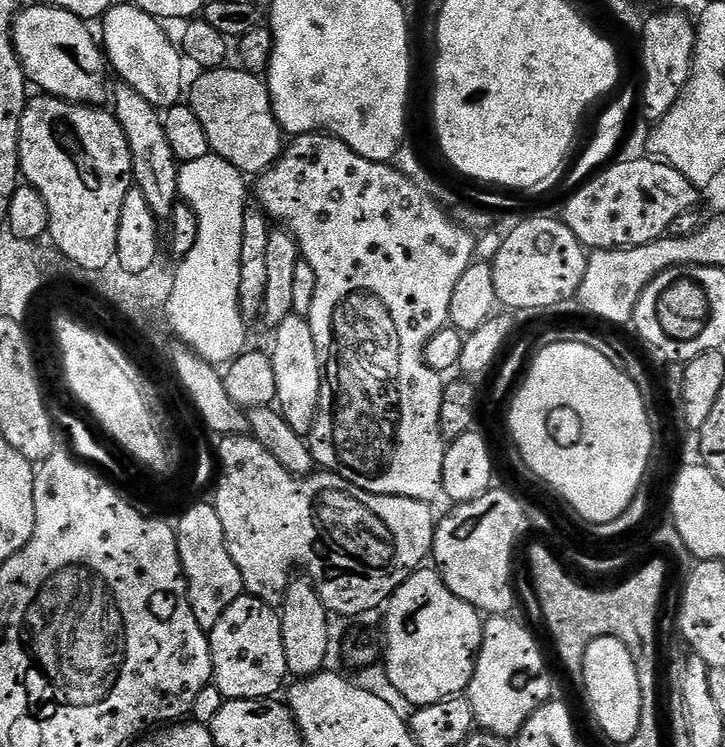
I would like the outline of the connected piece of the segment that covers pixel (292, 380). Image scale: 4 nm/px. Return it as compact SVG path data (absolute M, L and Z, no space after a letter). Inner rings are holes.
M293 314L282 318L282 322L275 325L274 332L276 332L276 341L273 342L272 348L270 347L276 383L274 404L280 416L290 426L290 430L307 437L314 426L320 401L322 353L314 342L314 334L310 330L307 319L303 316Z

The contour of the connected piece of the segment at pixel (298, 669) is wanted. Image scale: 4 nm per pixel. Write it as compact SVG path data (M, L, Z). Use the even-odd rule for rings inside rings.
M300 574L288 581L284 603L279 605L282 626L282 650L286 650L286 666L293 677L312 676L325 671L328 660L328 607L322 602L315 584L307 575Z

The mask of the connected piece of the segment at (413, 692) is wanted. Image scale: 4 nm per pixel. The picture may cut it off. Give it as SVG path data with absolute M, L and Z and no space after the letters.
M424 566L413 572L410 578L406 578L406 582L402 582L402 586L396 588L396 593L388 599L384 616L384 640L382 636L382 644L388 647L388 661L385 662L384 668L388 671L388 680L392 683L392 688L404 700L409 700L412 706L416 708L425 708L434 702L442 702L449 700L452 696L458 696L467 693L468 683L476 669L476 655L480 652L480 643L484 637L484 620L482 614L474 606L470 606L470 602L466 602L462 598L458 598L446 586L446 582L440 577L439 571L433 570L431 567Z

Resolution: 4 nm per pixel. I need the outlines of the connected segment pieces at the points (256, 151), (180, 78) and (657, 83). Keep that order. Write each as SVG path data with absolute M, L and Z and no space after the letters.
M233 66L207 69L188 90L188 105L202 122L209 149L245 175L258 176L284 149L284 133L273 114L267 83L257 74Z
M130 2L113 3L104 13L102 23L104 23L102 51L111 71L115 75L117 72L123 83L138 90L138 94L142 94L142 98L146 98L146 102L150 102L158 110L167 110L173 104L181 103L186 92L186 82L184 84L186 60L177 41L175 44L164 33L165 25L156 17L146 14L146 10Z
M660 12L657 16L649 15L643 34L647 37L647 73L645 86L648 87L645 96L645 108L648 116L660 119L678 102L678 98L688 85L688 75L692 73L692 56L696 52L696 34L698 28L684 12Z

